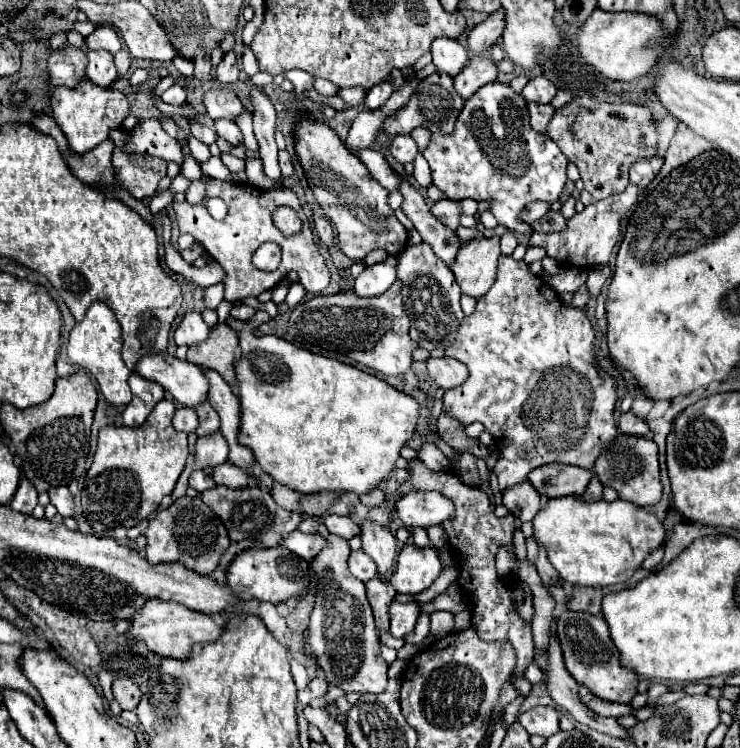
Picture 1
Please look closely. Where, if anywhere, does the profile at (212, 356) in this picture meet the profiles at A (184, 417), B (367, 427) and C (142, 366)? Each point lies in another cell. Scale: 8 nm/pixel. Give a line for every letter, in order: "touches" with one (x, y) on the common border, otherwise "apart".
A: apart
B: touches (240, 351)
C: touches (195, 363)

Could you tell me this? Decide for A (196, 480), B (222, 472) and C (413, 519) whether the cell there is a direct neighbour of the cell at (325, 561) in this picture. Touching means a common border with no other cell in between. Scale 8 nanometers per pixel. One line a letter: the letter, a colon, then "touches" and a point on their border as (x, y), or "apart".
A: apart
B: apart
C: apart

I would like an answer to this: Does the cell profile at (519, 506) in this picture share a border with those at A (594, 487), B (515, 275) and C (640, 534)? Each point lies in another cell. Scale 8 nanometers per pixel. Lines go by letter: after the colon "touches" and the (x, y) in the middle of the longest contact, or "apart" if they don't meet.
A: apart
B: touches (513, 486)
C: touches (538, 510)

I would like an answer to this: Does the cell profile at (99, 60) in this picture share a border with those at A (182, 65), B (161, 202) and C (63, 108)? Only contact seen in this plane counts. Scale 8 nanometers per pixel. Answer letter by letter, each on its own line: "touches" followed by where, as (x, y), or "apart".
A: apart
B: apart
C: touches (97, 84)

